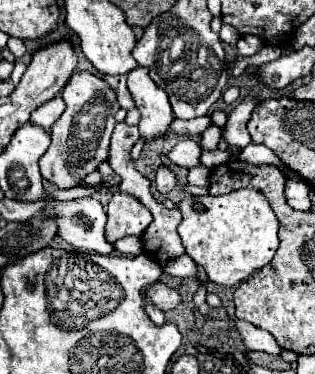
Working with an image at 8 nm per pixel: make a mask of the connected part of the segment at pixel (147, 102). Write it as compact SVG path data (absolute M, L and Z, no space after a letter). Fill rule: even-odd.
M136 68L128 74L128 90L136 108L142 114L140 120L140 140L152 140L164 136L168 126L174 120L168 94L156 88L156 82L150 80L146 68Z

